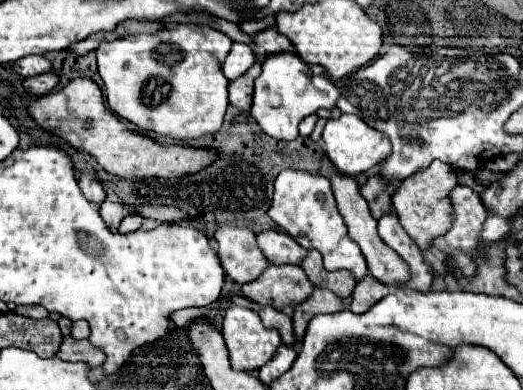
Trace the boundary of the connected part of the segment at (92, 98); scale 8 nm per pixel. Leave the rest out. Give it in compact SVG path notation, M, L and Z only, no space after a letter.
M72 79L60 91L52 91L44 97L38 97L28 105L30 117L48 133L64 139L76 151L90 153L98 165L118 177L182 177L188 173L196 173L212 159L216 159L216 151L212 149L194 149L188 145L162 145L144 137L140 133L130 131L124 121L120 121L110 109L106 113L102 93L98 85L90 79Z

